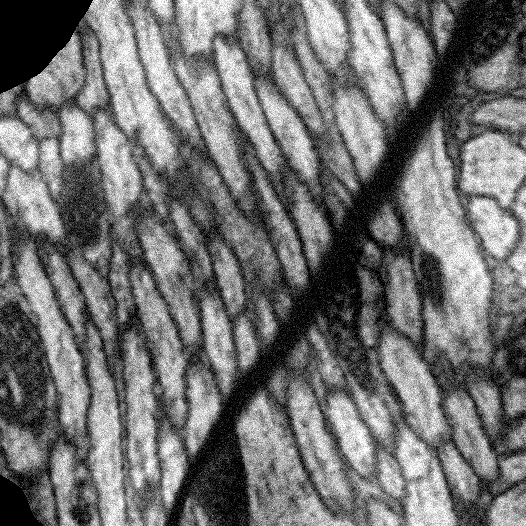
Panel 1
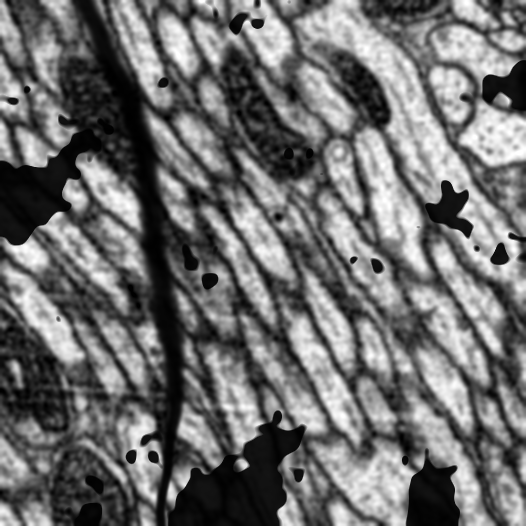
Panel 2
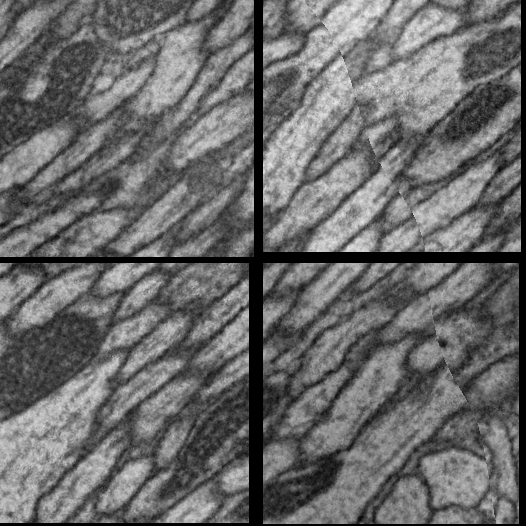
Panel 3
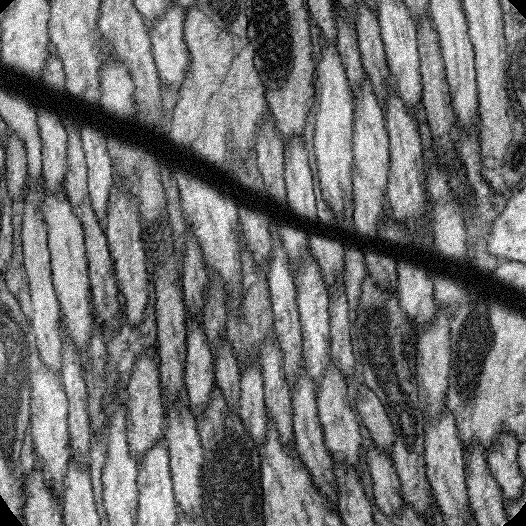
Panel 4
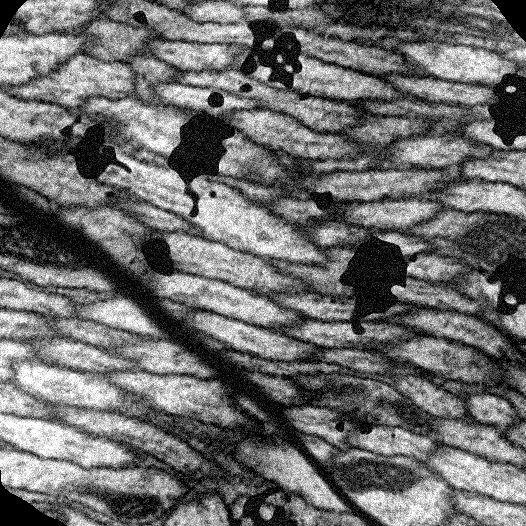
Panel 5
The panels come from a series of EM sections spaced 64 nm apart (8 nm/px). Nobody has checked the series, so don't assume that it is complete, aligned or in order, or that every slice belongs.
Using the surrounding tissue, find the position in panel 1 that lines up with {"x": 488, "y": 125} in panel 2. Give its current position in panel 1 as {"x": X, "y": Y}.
{"x": 496, "y": 176}

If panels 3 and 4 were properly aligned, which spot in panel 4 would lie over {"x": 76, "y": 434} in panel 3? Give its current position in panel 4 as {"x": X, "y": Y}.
{"x": 311, "y": 485}

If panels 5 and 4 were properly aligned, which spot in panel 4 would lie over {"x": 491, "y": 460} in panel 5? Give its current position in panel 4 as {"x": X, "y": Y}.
{"x": 437, "y": 505}

